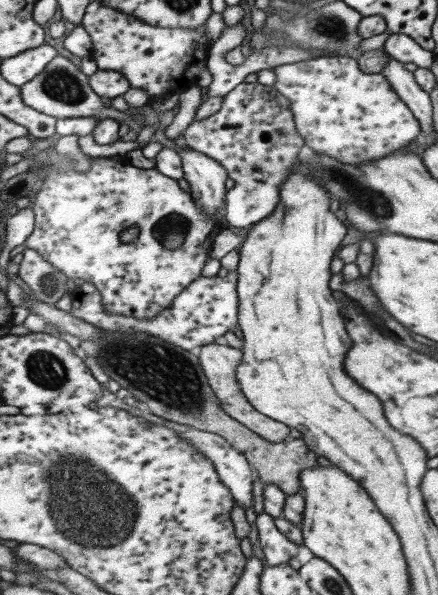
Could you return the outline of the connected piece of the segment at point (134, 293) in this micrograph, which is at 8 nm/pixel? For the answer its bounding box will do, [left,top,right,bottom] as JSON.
[24,157,216,321]

